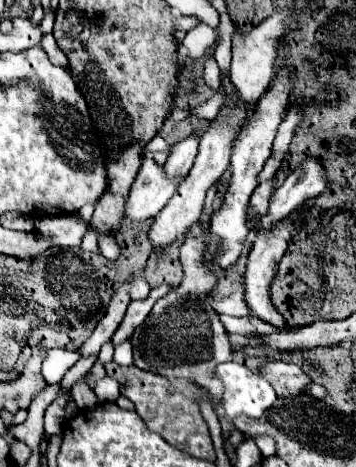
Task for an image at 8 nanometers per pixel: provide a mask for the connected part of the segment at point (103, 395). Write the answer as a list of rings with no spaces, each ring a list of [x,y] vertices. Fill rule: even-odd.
[[[109,376],[99,380],[95,390],[97,390],[99,402],[115,402],[119,398],[119,384],[115,384],[115,380],[111,380]]]

